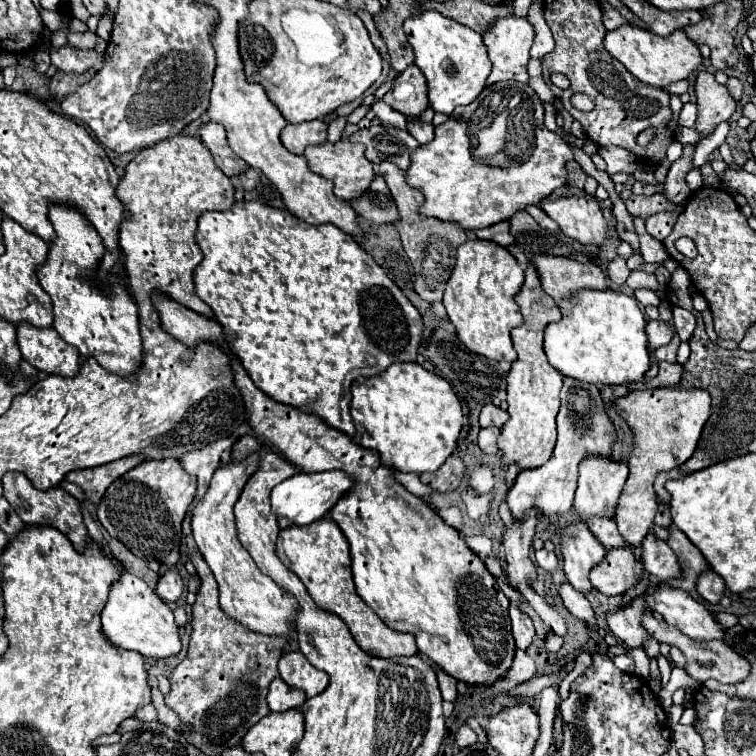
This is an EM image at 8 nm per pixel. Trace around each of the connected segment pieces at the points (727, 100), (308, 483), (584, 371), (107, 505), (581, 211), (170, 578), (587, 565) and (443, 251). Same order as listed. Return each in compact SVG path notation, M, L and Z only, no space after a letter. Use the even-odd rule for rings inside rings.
M700 71L696 75L696 103L698 117L694 129L704 137L712 135L718 123L730 119L736 111L736 101L726 85L720 85L712 73Z
M322 471L322 473L312 473L312 475L296 473L272 489L272 495L270 495L272 513L276 517L290 519L294 525L310 525L322 519L330 511L330 507L352 487L350 481L352 479L342 471Z
M584 289L578 297L562 301L562 319L550 323L544 333L544 351L554 369L562 375L592 385L628 385L640 381L650 369L646 341L646 319L634 297L622 291Z
M178 459L142 461L106 489L98 503L98 519L102 527L138 559L174 567L180 559L182 521L194 495L196 477L188 475Z
M562 197L558 201L542 201L540 207L560 225L562 233L582 245L604 245L608 239L608 223L594 199Z
M174 569L166 571L166 573L160 577L158 585L156 585L156 595L158 595L164 603L176 603L176 601L180 599L182 591L184 591L182 577L180 577Z
M572 523L562 533L562 561L564 561L564 573L568 583L580 591L580 593L592 593L594 587L590 585L590 569L602 561L606 555L606 549L602 543L590 533L590 529L582 523Z
M378 163L378 175L384 177L384 181L388 183L388 189L396 201L398 213L400 213L400 221L396 223L396 229L400 231L402 237L402 245L404 251L408 253L412 265L414 265L414 273L416 273L416 281L414 281L414 289L418 291L418 295L430 303L440 301L442 293L444 293L444 285L454 269L454 257L456 257L456 247L462 245L468 239L468 233L462 227L456 227L450 221L438 221L436 217L422 217L420 215L420 207L422 207L422 191L406 185L406 171L402 171L400 167L396 167L394 163Z

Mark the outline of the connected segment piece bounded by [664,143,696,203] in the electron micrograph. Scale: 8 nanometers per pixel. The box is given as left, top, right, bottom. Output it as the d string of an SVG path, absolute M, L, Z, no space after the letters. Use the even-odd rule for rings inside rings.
M684 145L684 151L682 151L682 157L676 159L668 171L668 177L664 181L664 195L674 201L674 203L682 203L684 199L688 199L688 185L684 181L686 173L694 169L692 165L692 159L694 159L694 151L696 151L696 145Z

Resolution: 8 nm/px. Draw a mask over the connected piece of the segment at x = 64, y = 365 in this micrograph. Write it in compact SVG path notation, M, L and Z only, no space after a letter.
M20 323L18 345L22 359L48 375L74 377L80 369L78 351L62 341L52 327L36 329L28 323Z

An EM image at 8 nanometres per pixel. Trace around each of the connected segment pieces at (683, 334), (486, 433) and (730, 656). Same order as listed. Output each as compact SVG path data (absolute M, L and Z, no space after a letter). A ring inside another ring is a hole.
M678 305L672 307L672 313L674 313L674 325L676 325L676 331L678 331L678 337L682 341L688 341L692 337L692 333L694 333L696 317L688 309L682 309Z
M498 427L480 429L480 435L478 435L480 449L484 453L498 453L498 435L500 435L500 429Z
M648 611L642 619L642 625L644 629L656 639L656 641L666 641L668 645L674 645L678 647L686 659L688 659L688 665L684 667L694 679L698 681L706 681L706 679L716 679L716 681L722 681L722 683L740 683L744 681L748 675L750 675L750 663L738 655L730 645L726 645L724 641L708 641L708 643L700 643L700 641L694 641L690 637L686 637L684 633L680 633L678 629L666 625L666 623L658 623L654 617L652 617L652 611Z

